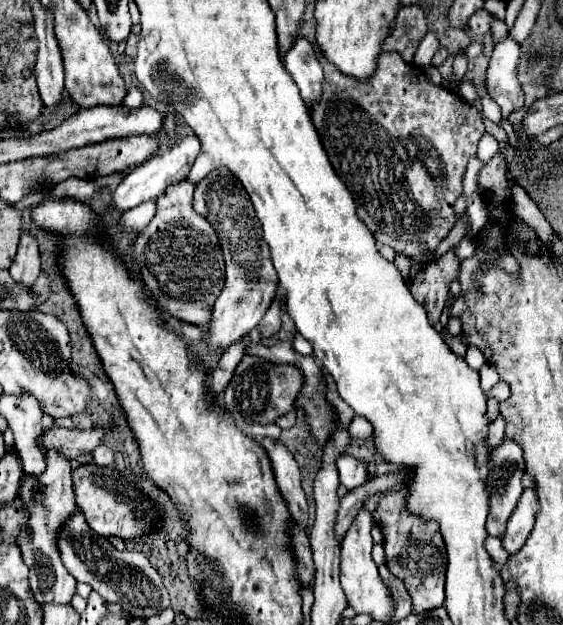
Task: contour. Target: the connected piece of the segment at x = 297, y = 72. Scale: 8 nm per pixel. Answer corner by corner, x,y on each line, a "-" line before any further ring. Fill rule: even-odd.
298,37
296,45
286,53
284,67
298,85
306,105
314,105
322,97
324,73
320,61
316,59
314,47
304,37

